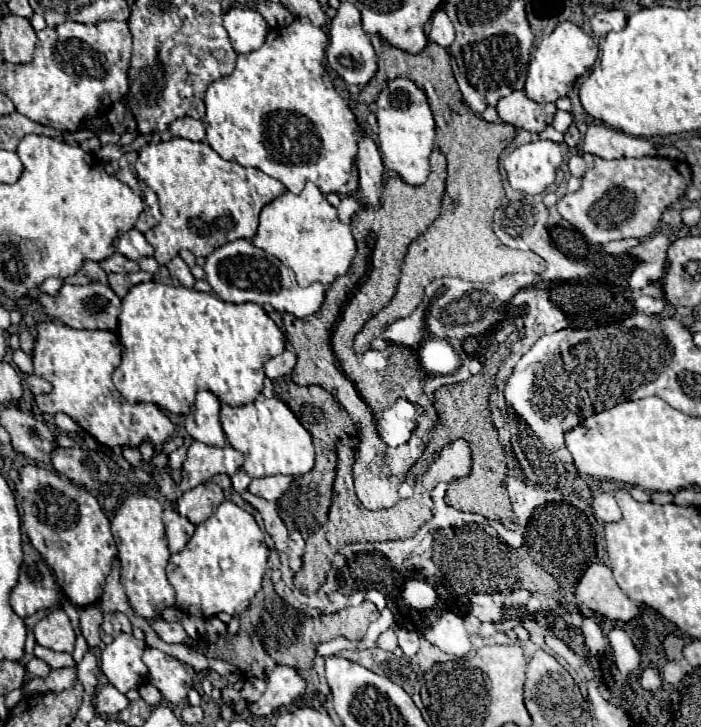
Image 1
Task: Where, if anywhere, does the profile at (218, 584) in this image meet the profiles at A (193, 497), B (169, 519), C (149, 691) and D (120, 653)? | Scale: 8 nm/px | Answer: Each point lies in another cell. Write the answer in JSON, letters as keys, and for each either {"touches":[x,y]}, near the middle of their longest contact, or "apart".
{"A":{"touches":[210,515]},"B":{"touches":[186,542]},"C":"apart","D":"apart"}

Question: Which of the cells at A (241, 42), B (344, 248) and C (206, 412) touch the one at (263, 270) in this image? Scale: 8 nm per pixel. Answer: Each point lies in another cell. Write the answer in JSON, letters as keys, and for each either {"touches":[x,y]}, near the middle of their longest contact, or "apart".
{"A":"apart","B":{"touches":[287,266]},"C":"apart"}

